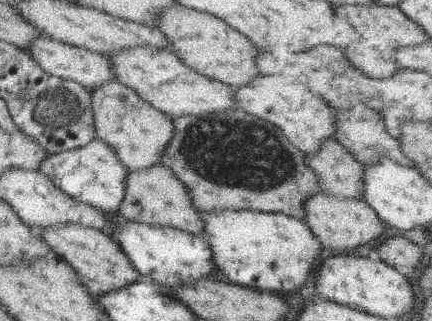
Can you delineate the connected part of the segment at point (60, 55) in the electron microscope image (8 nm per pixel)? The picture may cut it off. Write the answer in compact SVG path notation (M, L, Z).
M43 35L38 36L36 40L32 40L30 44L21 49L27 51L30 57L50 76L62 76L65 77L65 80L74 80L77 81L77 84L84 84L86 87L101 86L114 78L112 64L102 53L77 48Z

